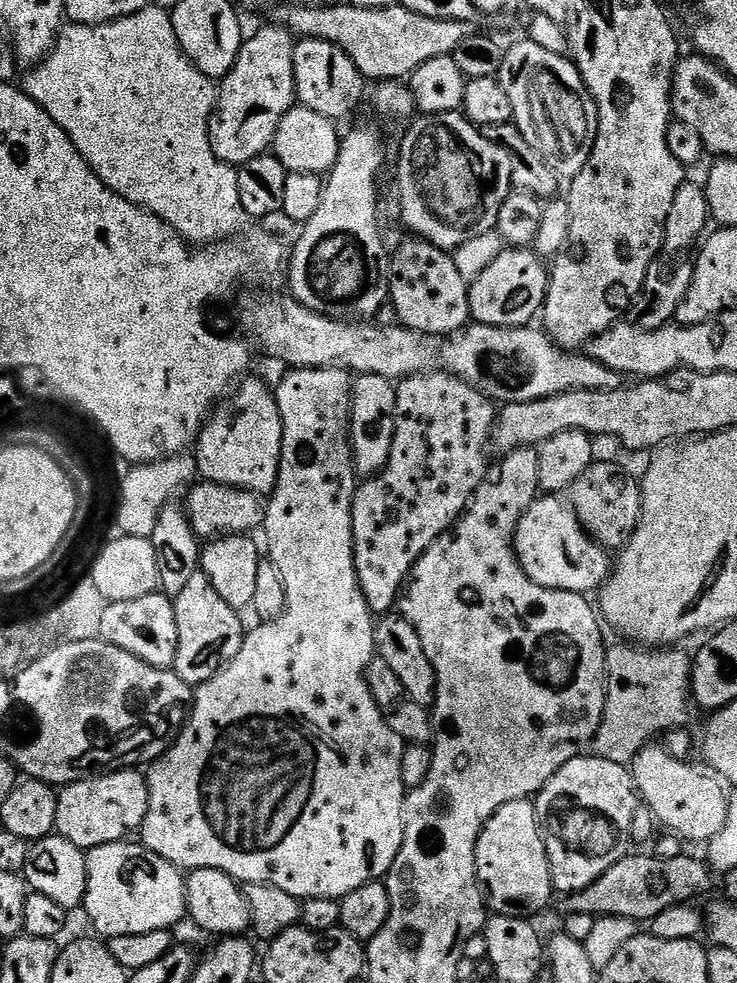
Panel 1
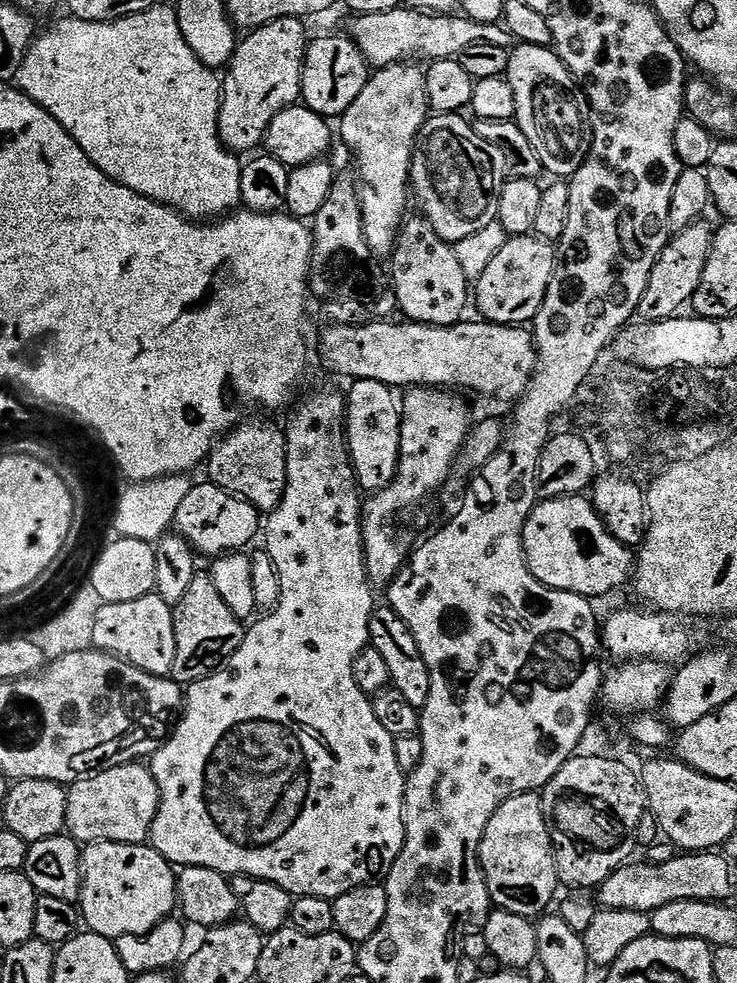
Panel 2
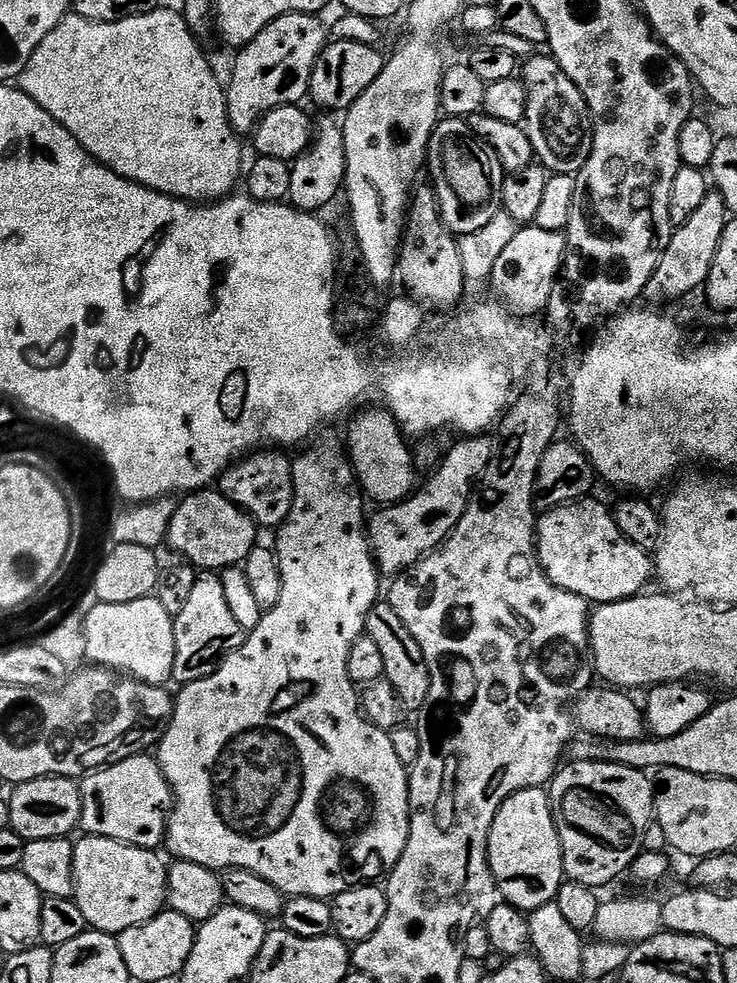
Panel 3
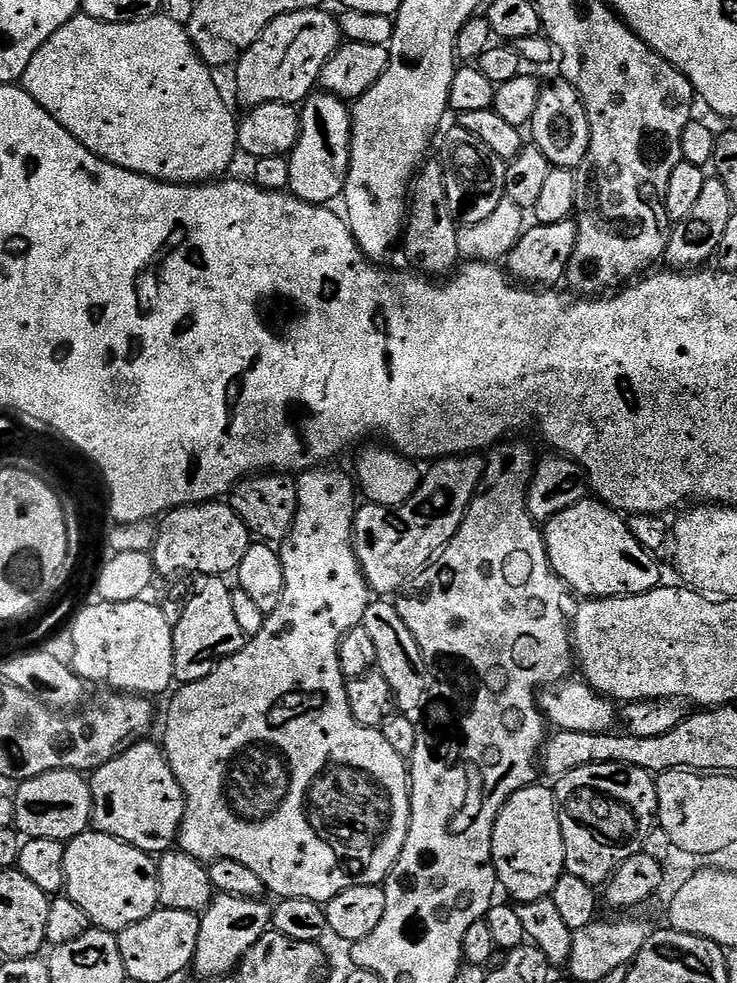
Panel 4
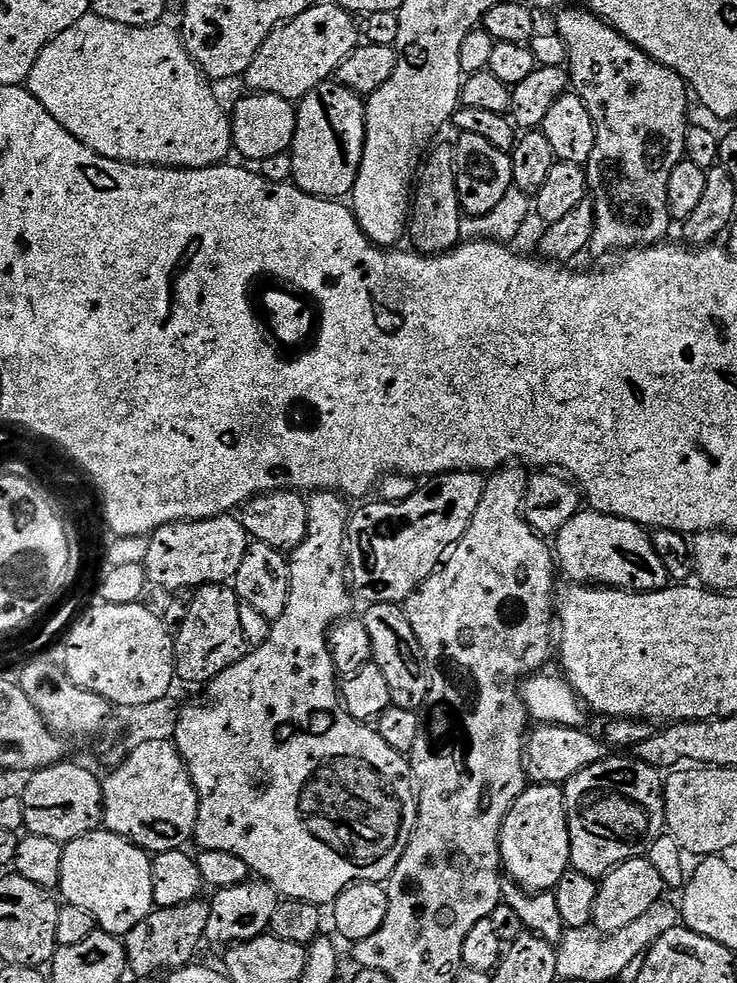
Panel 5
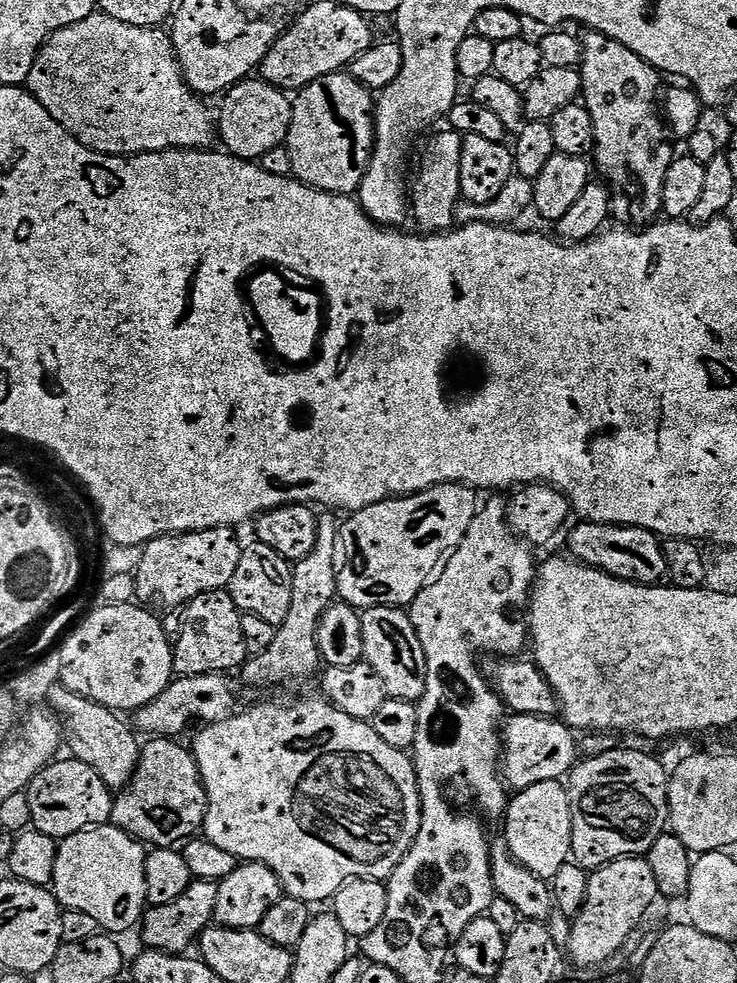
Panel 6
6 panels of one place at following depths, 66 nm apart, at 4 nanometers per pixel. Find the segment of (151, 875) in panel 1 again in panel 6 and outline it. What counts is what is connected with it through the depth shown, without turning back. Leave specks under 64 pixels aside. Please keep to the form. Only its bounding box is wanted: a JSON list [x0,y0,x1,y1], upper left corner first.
[50,826,148,934]

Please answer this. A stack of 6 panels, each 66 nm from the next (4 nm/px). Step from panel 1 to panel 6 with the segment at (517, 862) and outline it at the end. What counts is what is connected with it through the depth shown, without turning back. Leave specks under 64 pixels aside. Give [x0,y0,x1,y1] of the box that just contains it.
[503,780,572,881]

